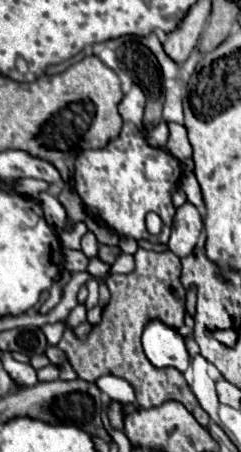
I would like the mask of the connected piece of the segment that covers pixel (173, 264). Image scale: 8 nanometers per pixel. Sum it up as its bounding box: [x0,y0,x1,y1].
[59,248,209,428]

